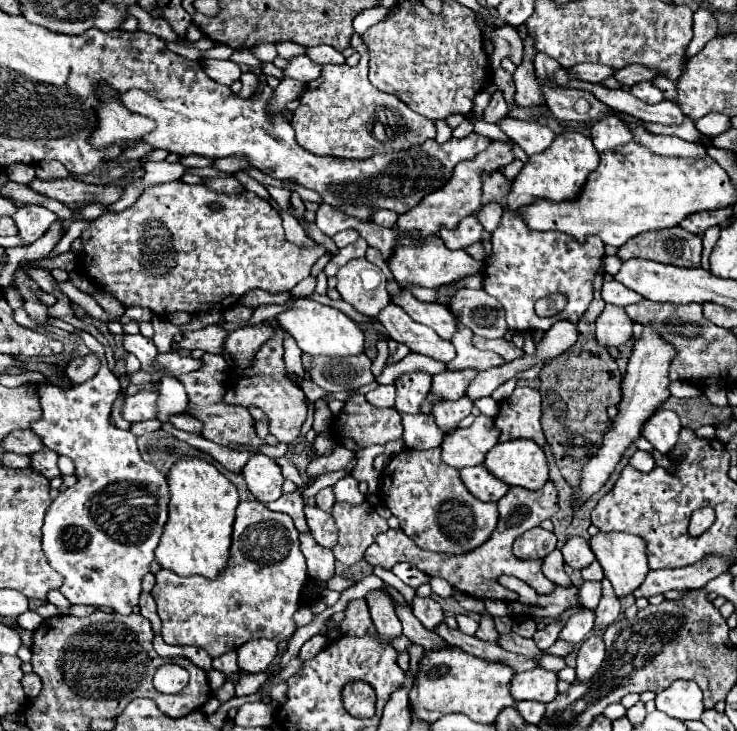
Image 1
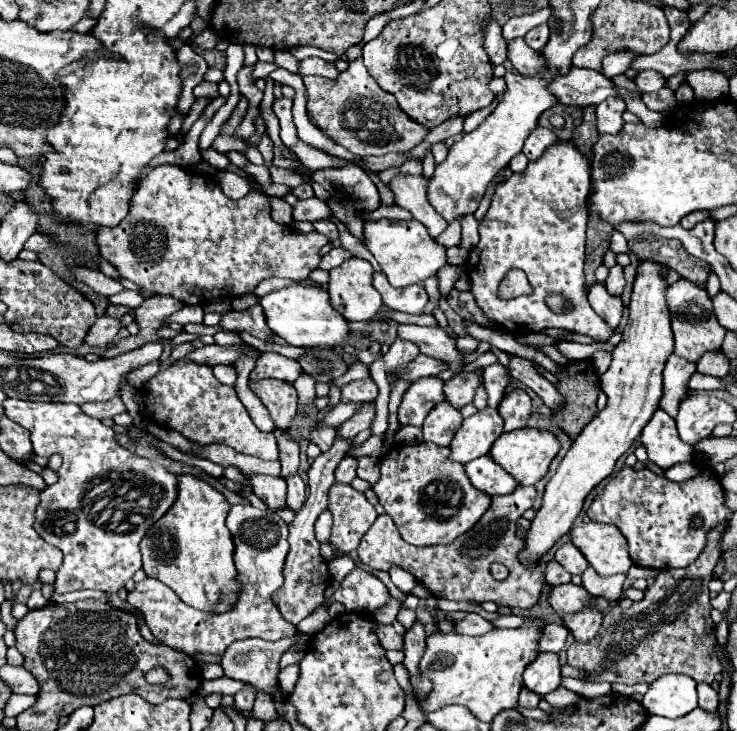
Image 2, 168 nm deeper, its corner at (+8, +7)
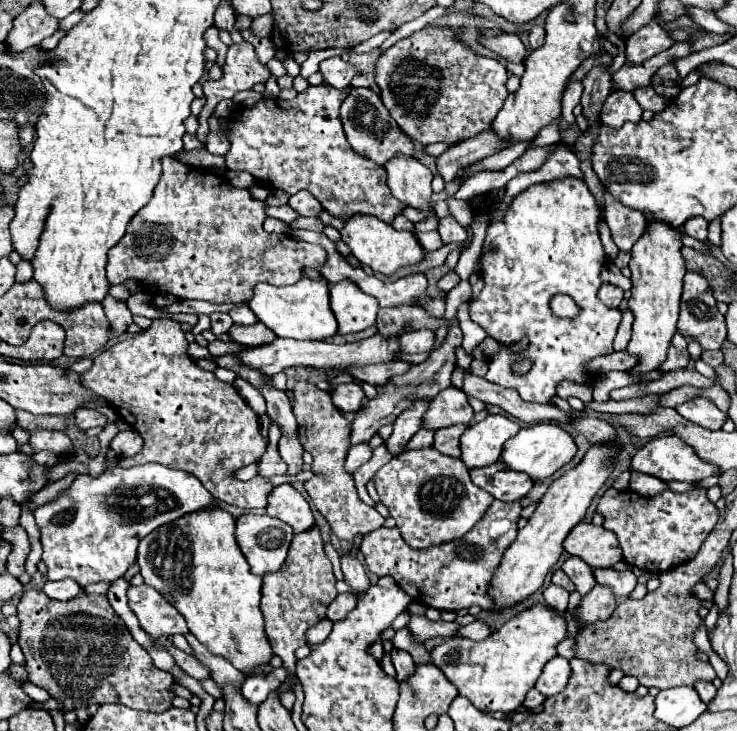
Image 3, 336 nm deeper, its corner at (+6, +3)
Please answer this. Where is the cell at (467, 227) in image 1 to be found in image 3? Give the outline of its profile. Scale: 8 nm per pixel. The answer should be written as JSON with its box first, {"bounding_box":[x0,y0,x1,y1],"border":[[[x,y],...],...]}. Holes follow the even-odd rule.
{"bounding_box":[387,154,433,210],"border":[[[395,154],[387,164],[387,186],[393,196],[401,202],[407,202],[413,208],[429,210],[429,198],[433,194],[431,180],[433,174],[423,166],[415,156]]]}

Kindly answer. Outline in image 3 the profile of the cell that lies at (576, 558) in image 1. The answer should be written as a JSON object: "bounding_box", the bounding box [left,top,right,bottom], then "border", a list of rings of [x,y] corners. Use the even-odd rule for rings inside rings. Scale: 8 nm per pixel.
{"bounding_box":[561,556,595,596],"border":[[[573,556],[567,558],[567,560],[563,562],[561,570],[571,578],[571,582],[575,584],[575,588],[577,588],[577,592],[579,592],[581,596],[585,596],[585,594],[595,586],[593,570],[591,570],[583,560],[579,560],[577,556],[575,556],[575,558],[573,558]]]}

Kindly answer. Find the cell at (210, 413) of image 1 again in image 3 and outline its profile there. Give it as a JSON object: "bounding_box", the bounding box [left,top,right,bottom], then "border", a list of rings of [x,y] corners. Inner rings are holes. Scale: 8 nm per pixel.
{"bounding_box":[79,320,273,510],"border":[[[153,320],[149,330],[119,340],[107,346],[99,356],[95,356],[91,370],[83,372],[79,376],[79,382],[81,386],[89,388],[95,396],[107,400],[111,408],[115,408],[115,412],[119,412],[119,416],[143,438],[141,452],[137,452],[131,458],[121,458],[119,466],[131,468],[137,464],[157,462],[167,468],[185,470],[199,478],[199,482],[217,500],[245,510],[261,510],[267,506],[267,496],[273,490],[271,480],[259,476],[259,480],[241,482],[235,476],[235,470],[261,458],[267,450],[267,440],[259,432],[259,416],[245,404],[245,400],[239,396],[233,384],[225,384],[217,380],[213,372],[199,368],[195,360],[185,352],[188,345],[179,322]]]}

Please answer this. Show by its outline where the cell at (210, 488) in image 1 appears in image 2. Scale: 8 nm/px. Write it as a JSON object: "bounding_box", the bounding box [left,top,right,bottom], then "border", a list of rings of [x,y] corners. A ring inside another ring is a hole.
{"bounding_box":[141,474,239,612],"border":[[[181,474],[177,476],[177,498],[167,514],[149,528],[141,540],[143,570],[161,580],[181,596],[185,604],[199,610],[225,612],[239,594],[233,564],[233,540],[225,526],[231,504],[205,480]]]}

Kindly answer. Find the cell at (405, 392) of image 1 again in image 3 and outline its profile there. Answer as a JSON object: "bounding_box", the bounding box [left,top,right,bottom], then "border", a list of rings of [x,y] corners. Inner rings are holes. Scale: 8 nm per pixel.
{"bounding_box":[401,328,435,354],"border":[[[421,328],[415,332],[407,332],[401,336],[403,352],[405,354],[421,354],[421,352],[431,352],[435,344],[435,332]]]}

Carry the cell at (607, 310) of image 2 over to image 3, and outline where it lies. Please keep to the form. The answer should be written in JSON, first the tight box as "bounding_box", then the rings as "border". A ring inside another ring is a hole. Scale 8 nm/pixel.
{"bounding_box":[599,284,623,308],"border":[[[603,284],[599,290],[599,298],[609,308],[619,308],[619,304],[623,300],[623,290],[619,286],[613,286],[613,284]]]}

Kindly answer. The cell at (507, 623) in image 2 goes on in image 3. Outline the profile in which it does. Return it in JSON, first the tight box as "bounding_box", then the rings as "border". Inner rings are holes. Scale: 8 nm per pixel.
{"bounding_box":[455,620,489,640],"border":[[[475,620],[475,622],[467,624],[467,626],[461,626],[461,628],[457,630],[455,636],[471,638],[471,640],[483,640],[483,638],[489,636],[489,626],[483,624],[483,622],[477,622],[477,620]]]}

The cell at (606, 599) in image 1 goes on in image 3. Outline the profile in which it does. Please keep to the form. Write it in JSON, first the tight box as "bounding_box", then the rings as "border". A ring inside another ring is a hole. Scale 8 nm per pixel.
{"bounding_box":[593,568,637,598],"border":[[[601,568],[601,570],[595,570],[593,574],[595,574],[595,580],[599,584],[611,586],[611,590],[617,598],[627,598],[633,592],[633,588],[637,586],[637,578],[631,570],[619,572],[613,568]]]}

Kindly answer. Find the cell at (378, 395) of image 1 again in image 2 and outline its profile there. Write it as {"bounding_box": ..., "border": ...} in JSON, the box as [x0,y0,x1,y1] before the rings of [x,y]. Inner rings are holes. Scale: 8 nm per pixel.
{"bounding_box":[341,378,379,402],"border":[[[371,378],[355,380],[341,388],[341,402],[367,402],[375,400],[377,394],[379,394],[377,384]]]}

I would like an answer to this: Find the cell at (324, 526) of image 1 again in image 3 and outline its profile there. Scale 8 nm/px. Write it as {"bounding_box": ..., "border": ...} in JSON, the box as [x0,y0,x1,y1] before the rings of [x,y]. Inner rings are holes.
{"bounding_box":[277,434,303,476],"border":[[[295,434],[295,436],[281,436],[281,440],[279,440],[279,444],[277,444],[277,450],[279,450],[279,456],[287,462],[287,466],[289,466],[289,470],[287,470],[287,474],[289,476],[295,476],[295,474],[299,474],[301,472],[301,466],[303,466],[303,460],[301,460],[301,456],[303,456],[303,446],[301,446],[301,442],[299,442],[299,436]]]}

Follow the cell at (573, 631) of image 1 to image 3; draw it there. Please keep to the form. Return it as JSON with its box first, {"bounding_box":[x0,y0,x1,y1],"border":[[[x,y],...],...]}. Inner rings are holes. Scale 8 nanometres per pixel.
{"bounding_box":[543,584,569,612],"border":[[[549,584],[545,590],[543,590],[543,598],[547,602],[549,608],[557,608],[559,612],[565,612],[567,610],[567,600],[569,600],[569,592],[561,586],[555,586],[555,584]]]}

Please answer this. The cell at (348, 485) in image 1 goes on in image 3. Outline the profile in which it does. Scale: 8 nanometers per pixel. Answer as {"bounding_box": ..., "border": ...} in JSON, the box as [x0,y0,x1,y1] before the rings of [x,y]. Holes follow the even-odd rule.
{"bounding_box":[345,442,373,474],"border":[[[361,442],[357,446],[351,446],[349,448],[349,454],[347,454],[347,462],[345,462],[347,472],[353,474],[361,464],[365,464],[371,458],[371,454],[373,454],[373,450],[369,448],[367,442]]]}

